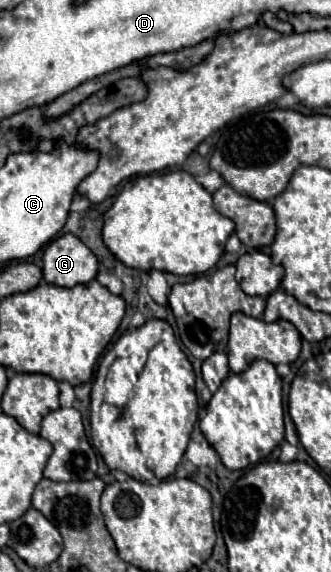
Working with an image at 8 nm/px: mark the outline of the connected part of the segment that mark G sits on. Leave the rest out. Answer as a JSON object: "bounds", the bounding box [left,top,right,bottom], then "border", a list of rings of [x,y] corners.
{"bounds":[43,234,99,286],"border":[[[73,234],[55,238],[43,252],[43,278],[53,286],[77,286],[95,280],[99,262]]]}

